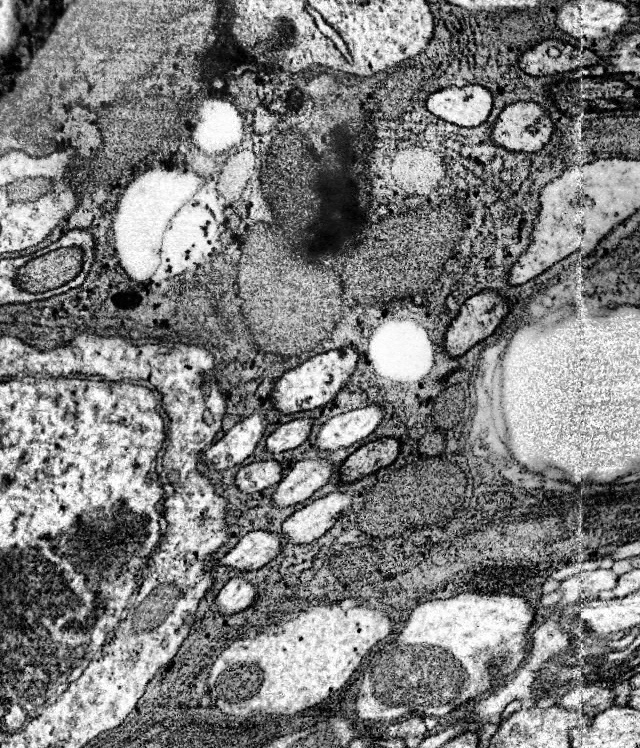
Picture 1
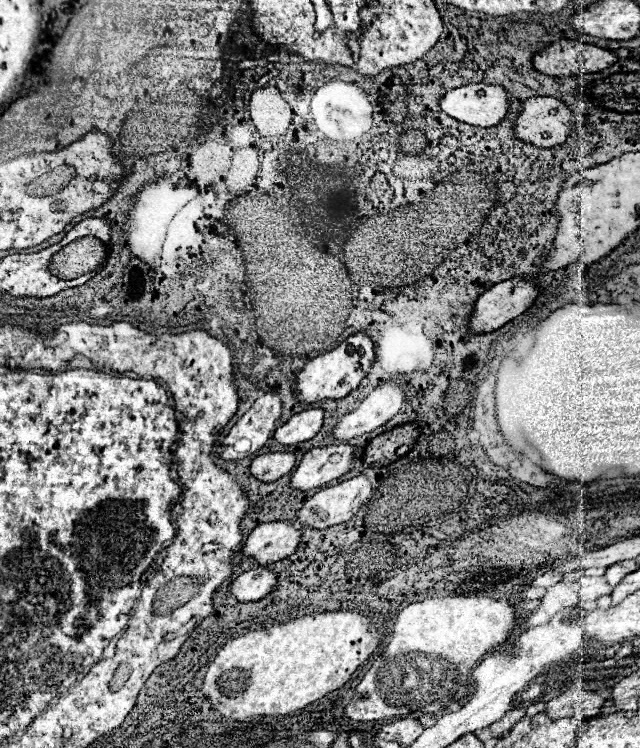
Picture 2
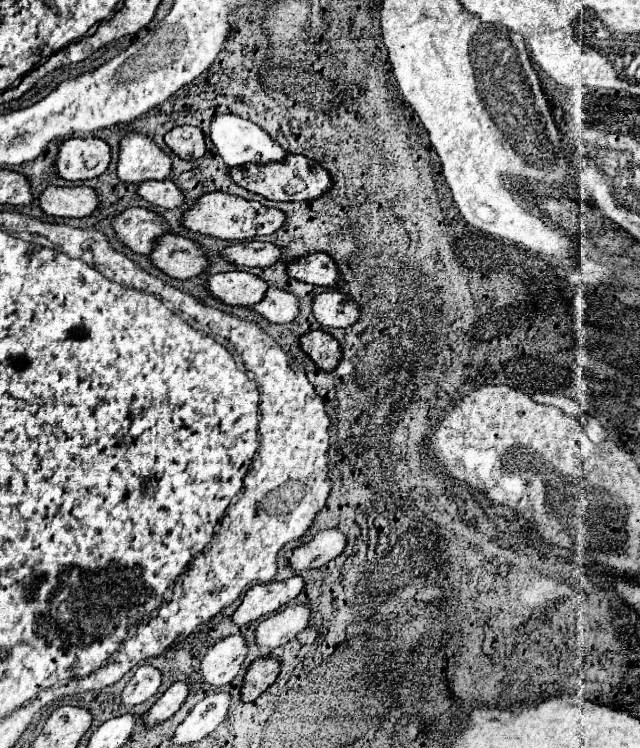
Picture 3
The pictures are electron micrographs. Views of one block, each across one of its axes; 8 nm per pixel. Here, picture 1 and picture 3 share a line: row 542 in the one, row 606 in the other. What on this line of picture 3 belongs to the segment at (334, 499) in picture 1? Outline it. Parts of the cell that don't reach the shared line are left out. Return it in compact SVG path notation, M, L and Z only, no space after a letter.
M288 606L284 610L278 610L276 614L264 618L256 626L256 646L272 650L276 646L282 646L290 642L300 630L308 626L310 618L310 606Z

